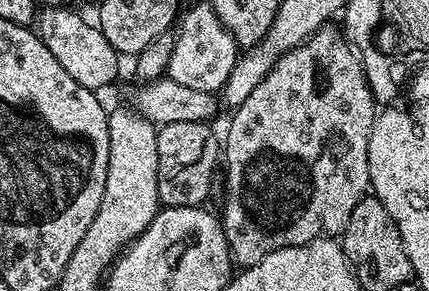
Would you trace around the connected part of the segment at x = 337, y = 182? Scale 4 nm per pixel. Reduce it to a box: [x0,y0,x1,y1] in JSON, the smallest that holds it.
[219,25,379,269]

